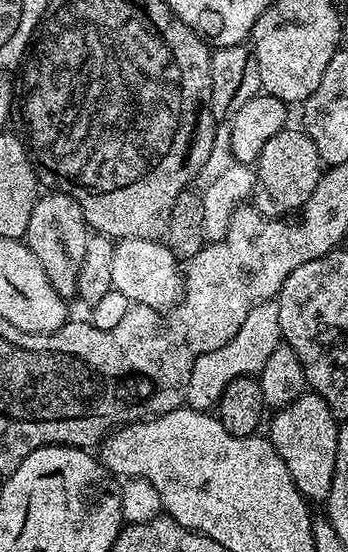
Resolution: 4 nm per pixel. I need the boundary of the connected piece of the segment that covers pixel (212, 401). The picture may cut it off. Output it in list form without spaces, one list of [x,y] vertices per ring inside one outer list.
[[[270,299],[256,305],[248,312],[248,317],[241,324],[239,332],[224,345],[213,352],[205,353],[193,365],[192,375],[186,393],[187,405],[191,409],[205,410],[217,405],[219,398],[234,379],[249,377],[261,373],[268,357],[272,356],[277,346],[283,341],[280,328],[279,304],[277,299]]]

